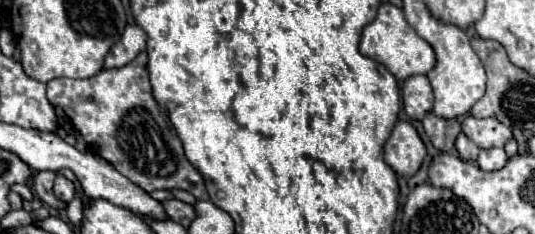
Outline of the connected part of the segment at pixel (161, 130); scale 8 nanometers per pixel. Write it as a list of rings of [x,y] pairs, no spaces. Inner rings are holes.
[[[141,52],[131,64],[123,68],[113,68],[113,70],[101,70],[97,76],[85,78],[85,80],[73,80],[73,78],[55,78],[47,82],[47,98],[53,106],[59,106],[65,110],[67,118],[71,124],[79,130],[83,140],[87,142],[89,150],[103,160],[111,162],[117,172],[139,184],[143,190],[153,192],[153,190],[187,190],[191,192],[197,200],[207,200],[207,190],[203,176],[193,168],[193,164],[185,158],[183,144],[171,124],[167,122],[165,112],[161,112],[161,106],[155,102],[151,94],[151,84],[149,84],[149,74],[147,74],[147,52]]]

